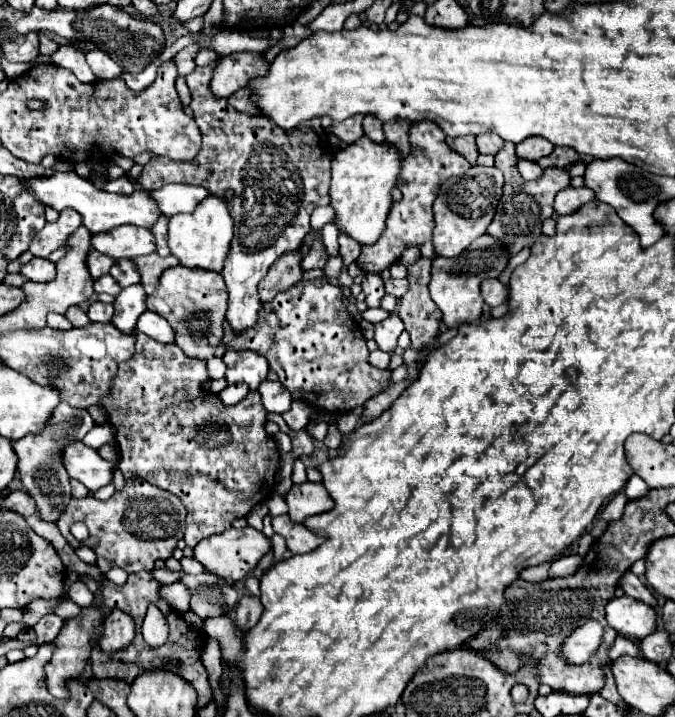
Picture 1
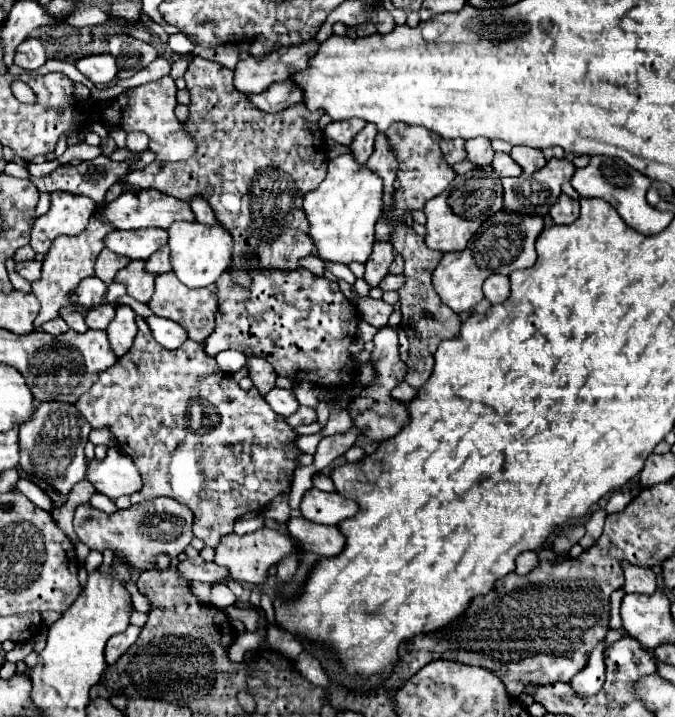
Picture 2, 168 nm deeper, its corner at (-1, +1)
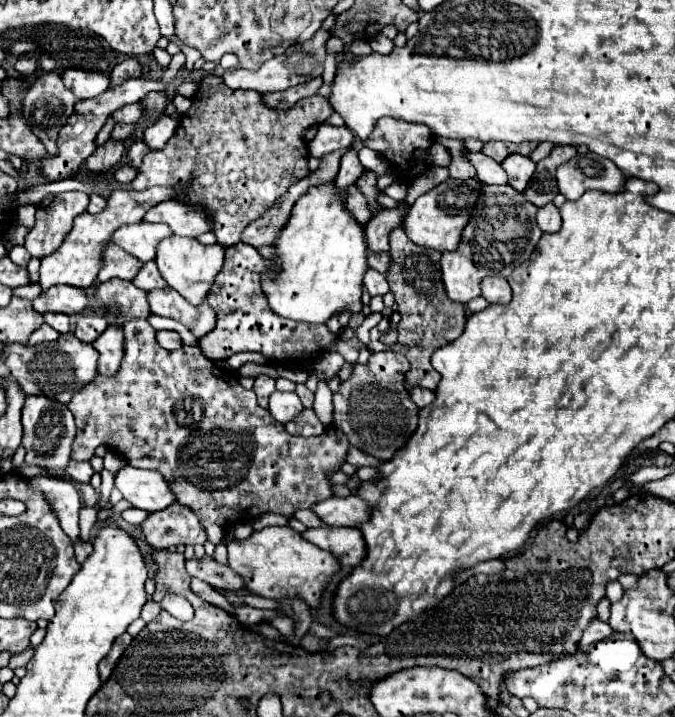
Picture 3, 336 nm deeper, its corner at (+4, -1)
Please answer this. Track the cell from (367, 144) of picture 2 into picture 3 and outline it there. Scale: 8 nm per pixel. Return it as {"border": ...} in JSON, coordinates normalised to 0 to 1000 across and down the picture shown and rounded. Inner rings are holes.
{"border":[[[520,204],[508,218],[505,218],[505,234],[502,234],[502,243],[496,248],[496,257],[502,265],[511,265],[517,257],[523,257],[532,245],[535,245],[535,237],[538,229],[532,226],[532,218],[529,218],[529,209]]]}

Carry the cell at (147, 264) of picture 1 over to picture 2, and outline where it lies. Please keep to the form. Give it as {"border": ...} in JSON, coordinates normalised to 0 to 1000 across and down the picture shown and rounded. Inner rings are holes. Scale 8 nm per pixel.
{"border":[[[196,363],[190,374],[184,374],[181,379],[175,379],[175,385],[169,385],[169,393],[184,396],[190,413],[196,413],[210,424],[219,424],[219,418],[225,416],[228,385],[213,379],[213,363]]]}

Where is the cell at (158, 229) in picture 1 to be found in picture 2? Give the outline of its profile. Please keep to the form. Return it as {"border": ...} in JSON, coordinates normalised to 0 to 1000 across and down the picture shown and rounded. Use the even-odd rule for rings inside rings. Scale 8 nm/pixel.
{"border":[[[243,343],[225,360],[216,363],[216,377],[222,382],[228,382],[228,385],[243,382],[243,379],[252,379],[252,363],[249,360],[252,360],[252,349],[249,349],[249,343]]]}

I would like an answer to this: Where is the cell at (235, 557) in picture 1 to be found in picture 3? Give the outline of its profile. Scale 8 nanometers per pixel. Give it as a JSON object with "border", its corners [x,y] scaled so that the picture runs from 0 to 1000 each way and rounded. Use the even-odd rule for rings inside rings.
{"border":[[[399,734],[375,742],[366,753],[342,753],[336,756],[336,773],[339,792],[360,806],[369,828],[404,837],[443,831],[461,848],[470,848],[484,809],[502,795],[502,784],[487,770],[449,753],[446,745],[434,742],[428,734]]]}

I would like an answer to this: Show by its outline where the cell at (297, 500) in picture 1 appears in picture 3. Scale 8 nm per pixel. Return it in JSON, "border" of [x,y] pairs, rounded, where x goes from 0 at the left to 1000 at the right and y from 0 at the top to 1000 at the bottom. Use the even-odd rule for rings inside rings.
{"border":[[[490,692],[461,709],[484,734],[529,734],[547,722],[547,709],[529,692]]]}

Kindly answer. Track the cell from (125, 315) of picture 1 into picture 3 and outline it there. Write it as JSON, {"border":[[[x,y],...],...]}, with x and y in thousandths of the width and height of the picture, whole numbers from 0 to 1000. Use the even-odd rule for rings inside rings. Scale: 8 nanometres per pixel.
{"border":[[[164,452],[141,477],[141,488],[147,491],[147,522],[156,524],[167,524],[176,510],[179,510],[179,499],[182,499],[182,460],[170,452]]]}

